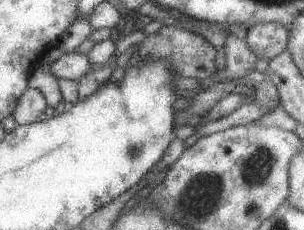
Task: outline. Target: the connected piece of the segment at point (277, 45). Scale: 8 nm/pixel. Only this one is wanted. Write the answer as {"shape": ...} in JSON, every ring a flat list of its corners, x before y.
{"shape":[[274,22,256,24,248,28,245,40,258,59,270,61,287,49,288,26]]}

